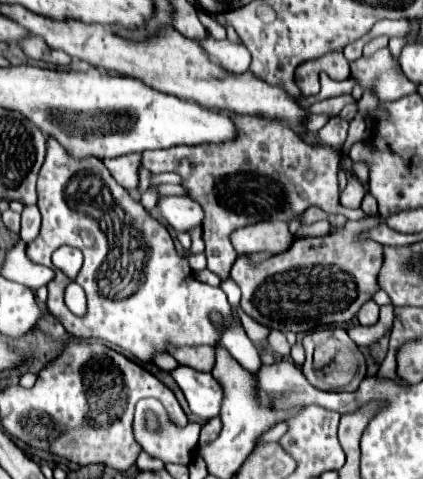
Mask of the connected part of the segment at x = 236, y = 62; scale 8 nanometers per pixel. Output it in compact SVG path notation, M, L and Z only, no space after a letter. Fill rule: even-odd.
M212 37L198 39L200 47L212 57L214 61L220 61L220 65L232 73L244 73L250 67L250 53L244 49L244 45L234 45L228 39L216 41Z

